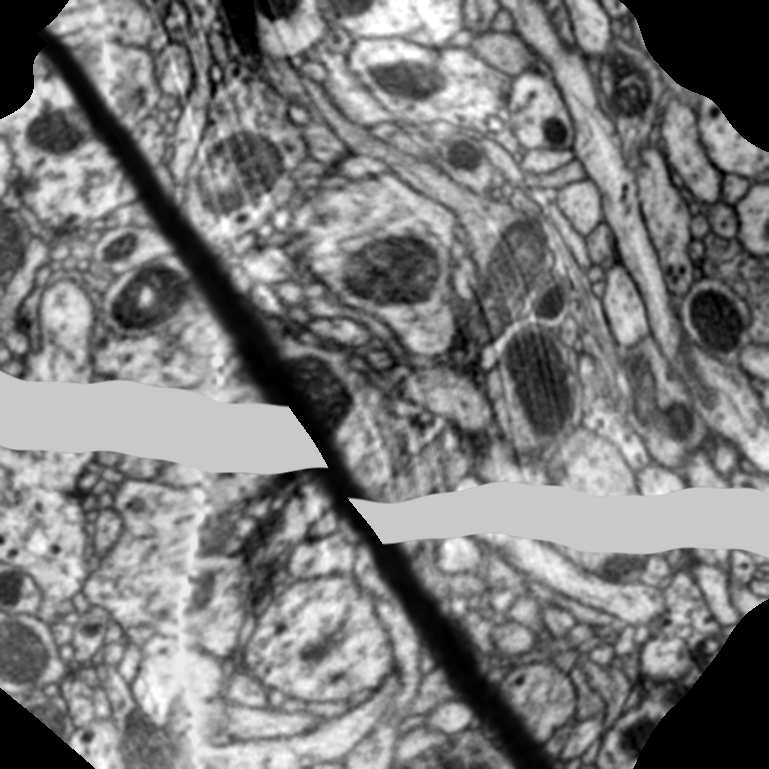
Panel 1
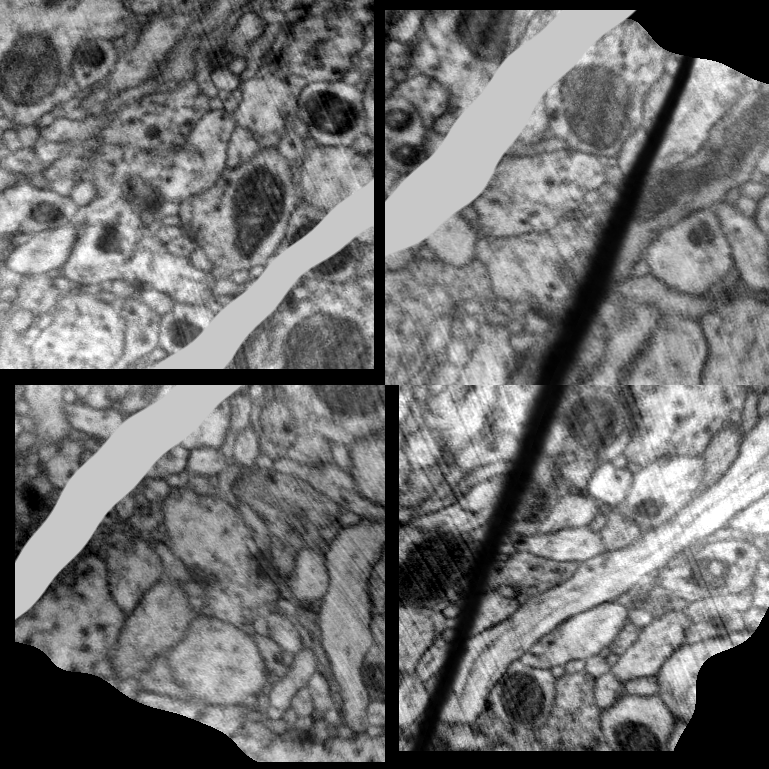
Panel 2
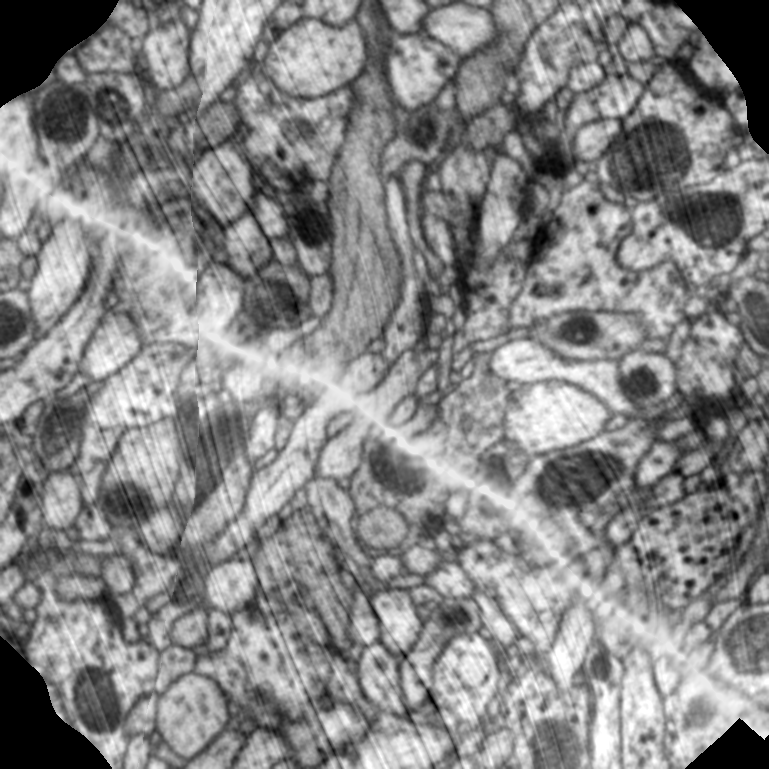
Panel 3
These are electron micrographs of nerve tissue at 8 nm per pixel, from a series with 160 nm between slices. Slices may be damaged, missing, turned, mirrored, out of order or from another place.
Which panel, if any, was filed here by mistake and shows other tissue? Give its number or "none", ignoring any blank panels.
none

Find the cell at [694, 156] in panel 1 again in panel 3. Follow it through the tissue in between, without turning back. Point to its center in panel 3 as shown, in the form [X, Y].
[18, 206]

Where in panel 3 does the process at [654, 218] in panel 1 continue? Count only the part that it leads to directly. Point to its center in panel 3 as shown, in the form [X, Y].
[63, 262]

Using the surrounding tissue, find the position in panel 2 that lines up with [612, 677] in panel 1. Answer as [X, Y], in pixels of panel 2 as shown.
[275, 728]

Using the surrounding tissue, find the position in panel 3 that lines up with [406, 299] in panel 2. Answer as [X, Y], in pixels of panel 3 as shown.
[478, 403]

